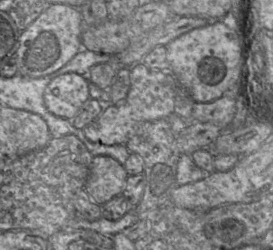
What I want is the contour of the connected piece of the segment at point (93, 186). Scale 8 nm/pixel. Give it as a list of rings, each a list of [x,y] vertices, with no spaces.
[[[97,155],[92,158],[84,189],[89,197],[101,206],[113,197],[122,194],[127,177],[124,165],[116,159]]]

